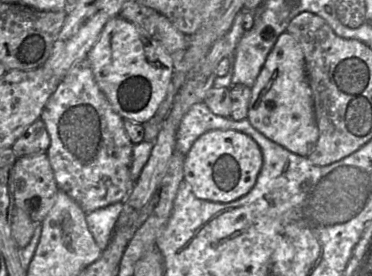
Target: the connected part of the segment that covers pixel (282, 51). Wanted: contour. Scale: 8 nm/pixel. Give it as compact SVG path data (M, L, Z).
M288 32L280 34L268 54L251 87L246 119L266 138L291 153L308 157L314 150L319 131L314 112L313 94L307 77L303 51L292 34Z

